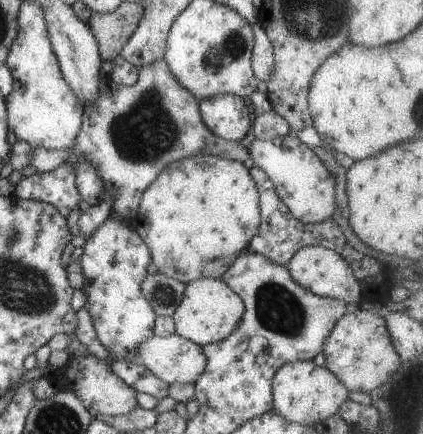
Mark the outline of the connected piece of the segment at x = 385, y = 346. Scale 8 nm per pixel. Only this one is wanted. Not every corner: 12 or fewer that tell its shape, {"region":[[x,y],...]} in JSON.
{"region":[[344,313],[323,346],[346,388],[372,392],[398,370],[385,318]]}

